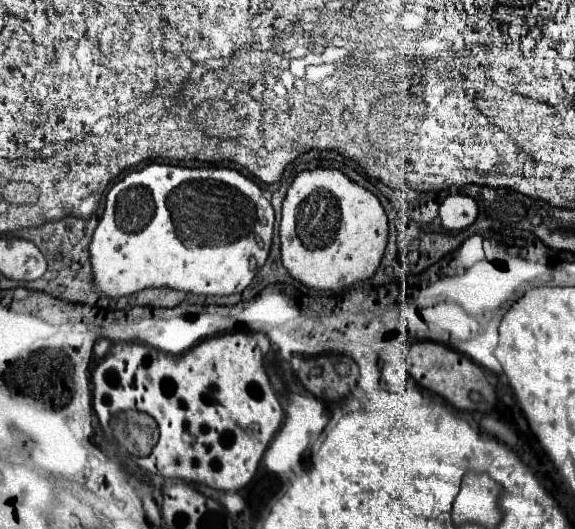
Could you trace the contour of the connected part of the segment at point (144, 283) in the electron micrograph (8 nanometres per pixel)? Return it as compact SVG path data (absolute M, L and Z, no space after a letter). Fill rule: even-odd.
M149 164L143 170L133 170L129 172L123 180L111 186L107 192L107 202L105 202L105 212L103 218L93 234L91 240L91 264L93 264L93 280L95 280L95 290L107 296L127 296L135 294L143 288L175 288L183 292L193 292L201 296L227 296L227 294L239 294L243 292L251 280L255 278L257 270L265 264L271 248L271 236L273 236L273 224L275 224L275 212L271 202L263 196L261 188L251 180L239 174L237 170L231 168L217 168L217 166L203 166L203 168L183 168L183 166L173 166L173 164Z

